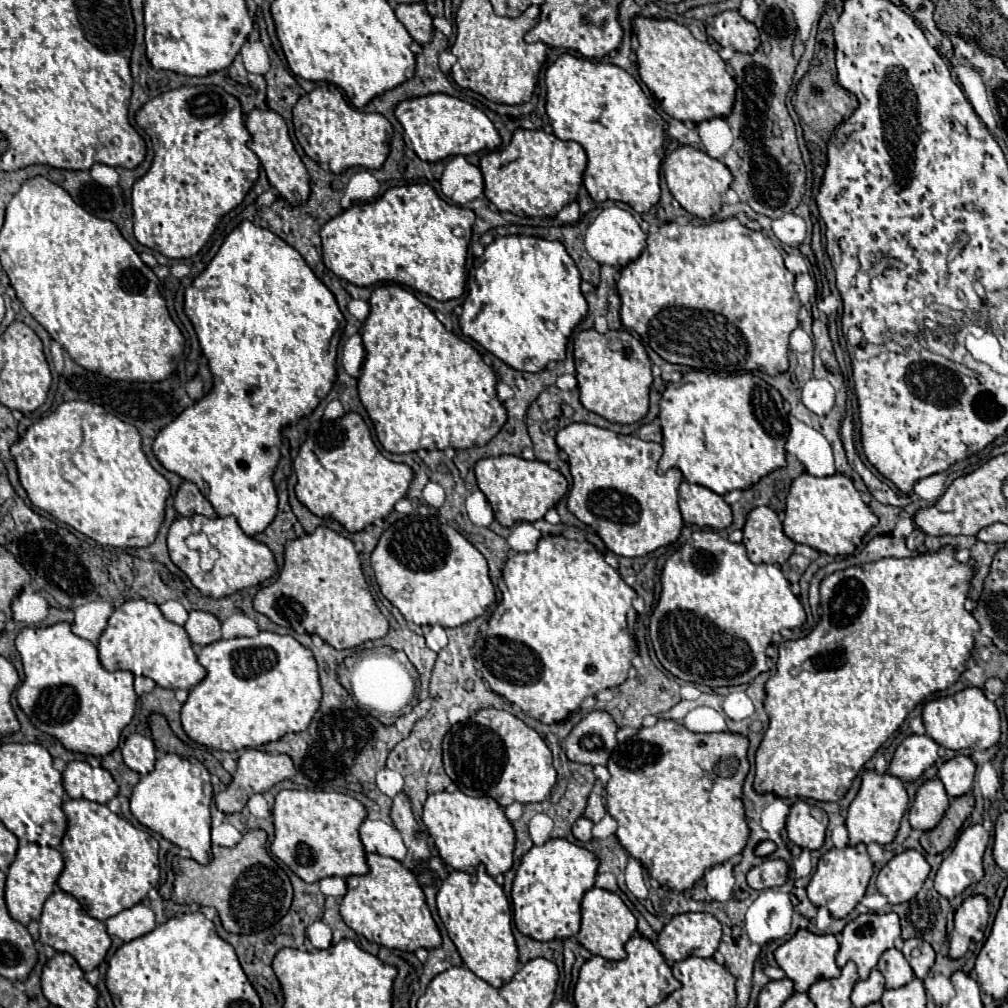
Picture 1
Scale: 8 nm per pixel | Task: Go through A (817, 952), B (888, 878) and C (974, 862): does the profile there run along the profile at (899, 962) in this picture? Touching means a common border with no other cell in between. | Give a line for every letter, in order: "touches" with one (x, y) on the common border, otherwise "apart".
A: apart
B: apart
C: apart

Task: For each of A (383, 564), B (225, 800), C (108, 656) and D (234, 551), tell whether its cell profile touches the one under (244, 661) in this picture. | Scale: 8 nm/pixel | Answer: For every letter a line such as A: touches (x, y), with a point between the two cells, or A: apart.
A: apart
B: touches (251, 747)
C: touches (205, 674)
D: apart

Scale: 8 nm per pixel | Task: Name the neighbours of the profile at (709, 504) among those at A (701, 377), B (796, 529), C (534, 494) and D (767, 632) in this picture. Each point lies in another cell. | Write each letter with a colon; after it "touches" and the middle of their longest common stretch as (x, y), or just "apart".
A: touches (705, 487)
B: apart
C: apart
D: touches (709, 528)

